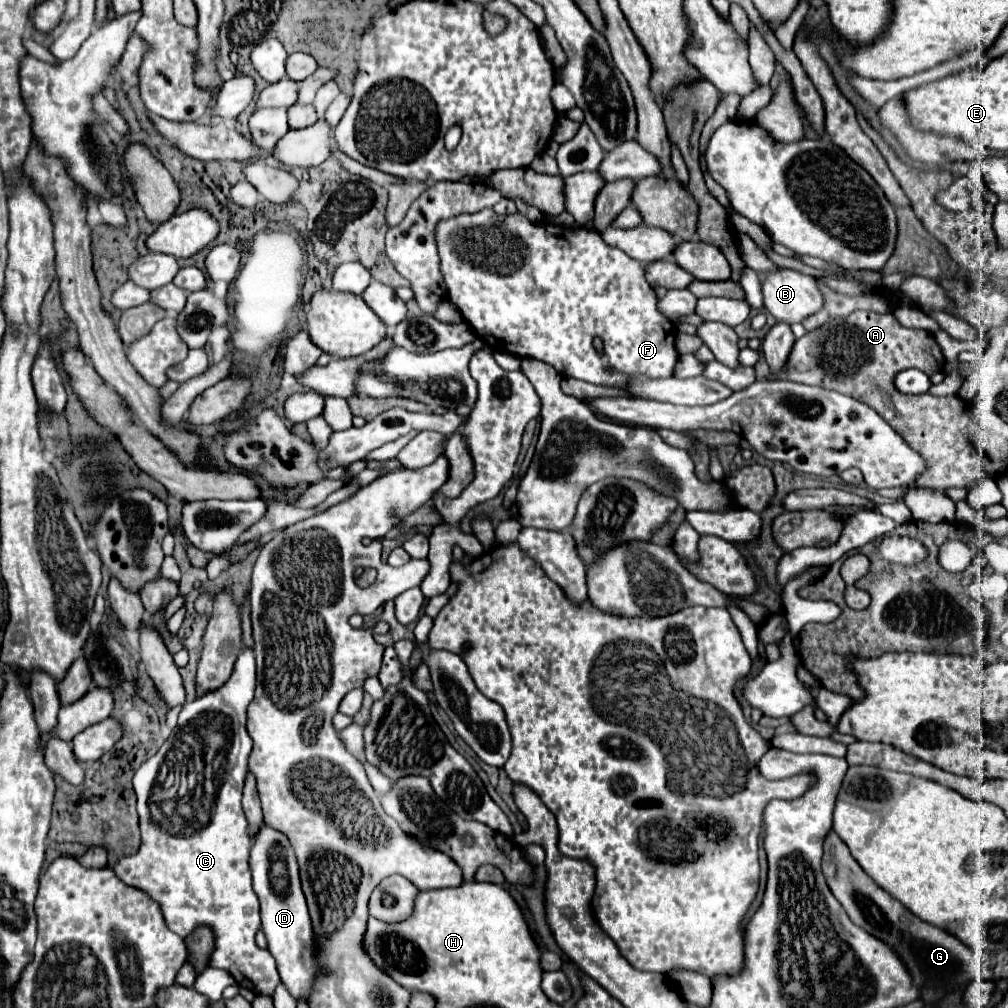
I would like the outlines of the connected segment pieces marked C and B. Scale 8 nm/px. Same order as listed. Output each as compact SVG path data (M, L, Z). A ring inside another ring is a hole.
M242 648L234 664L234 672L222 688L184 704L178 716L176 734L172 734L162 748L134 774L134 792L138 796L142 830L140 850L134 856L118 860L110 868L118 874L118 878L122 878L122 882L144 890L152 900L156 900L166 926L172 932L178 932L178 936L186 938L198 924L208 924L216 934L216 950L210 966L230 972L242 988L248 988L254 994L272 996L280 984L280 976L270 952L258 948L254 942L254 936L260 930L260 902L252 890L248 864L252 840L246 832L246 818L240 804L242 786L248 774L248 758L252 752L252 740L246 732L246 708L254 698L254 686L254 650ZM184 776L188 792L180 796L178 782L182 782Z
M780 268L778 272L768 272L762 282L762 294L764 294L764 306L766 310L778 320L786 324L802 322L806 316L812 316L824 308L824 294L818 292L816 280L812 276L806 276L796 270Z

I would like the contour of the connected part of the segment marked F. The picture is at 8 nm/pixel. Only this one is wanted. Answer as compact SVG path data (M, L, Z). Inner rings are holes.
M488 208L474 216L456 216L454 220L446 220L446 222L438 224L438 254L442 256L442 276L448 286L448 300L460 310L464 320L474 328L476 336L484 344L488 344L492 350L510 352L520 358L528 356L528 358L546 362L546 364L554 366L564 378L576 378L576 380L584 380L584 382L590 382L596 386L610 386L610 388L620 388L620 390L626 388L634 376L670 378L674 374L674 368L678 362L678 350L674 346L676 328L674 328L674 324L670 324L670 320L666 320L658 312L656 292L644 278L644 266L638 260L626 256L622 250L604 244L604 240L600 238L600 234L596 230L590 230L590 228L570 230L570 228L556 226L556 224L530 224L518 212L514 216L498 216L494 210ZM594 336L600 336L604 342L604 360L592 346Z

